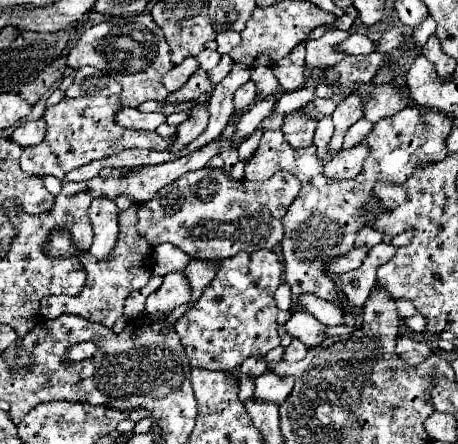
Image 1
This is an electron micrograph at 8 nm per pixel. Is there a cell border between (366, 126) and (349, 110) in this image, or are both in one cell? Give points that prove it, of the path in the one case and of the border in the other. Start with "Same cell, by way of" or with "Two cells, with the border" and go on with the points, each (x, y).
Two cells, with the border (342, 149), (344, 137), (347, 133), (347, 130), (353, 124), (355, 124), (355, 122), (358, 122), (359, 120), (361, 120), (361, 118), (365, 117)

